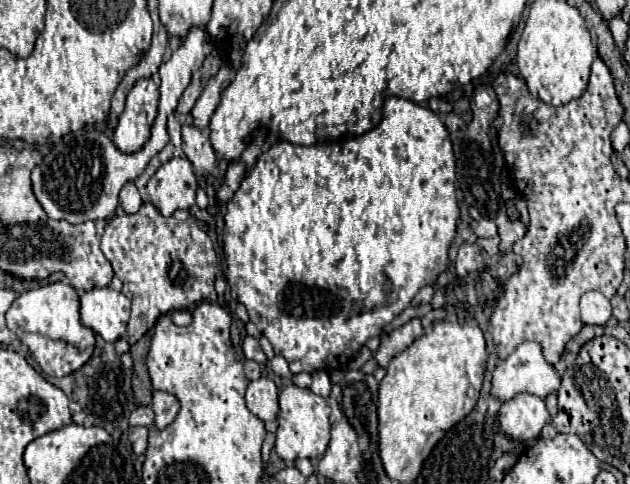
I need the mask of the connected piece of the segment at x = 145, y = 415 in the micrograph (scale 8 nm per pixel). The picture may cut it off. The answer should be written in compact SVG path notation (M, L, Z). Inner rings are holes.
M137 407L137 409L131 413L129 423L131 423L131 425L153 427L153 409L151 409L151 407Z

